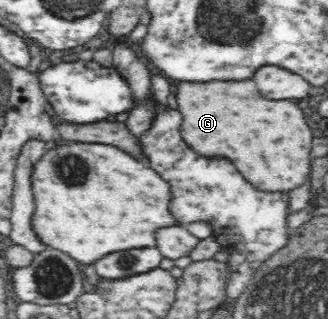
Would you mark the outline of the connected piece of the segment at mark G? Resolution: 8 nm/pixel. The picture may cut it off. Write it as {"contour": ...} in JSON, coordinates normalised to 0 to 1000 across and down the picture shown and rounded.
{"contour":[[[555,257],[543,270],[543,332],[561,364],[555,426],[604,489],[622,495],[689,495],[738,545],[738,558],[805,605],[878,608],[933,577],[945,545],[951,483],[951,411],[921,339],[884,313],[811,313],[787,295],[780,263],[756,257]]]}

